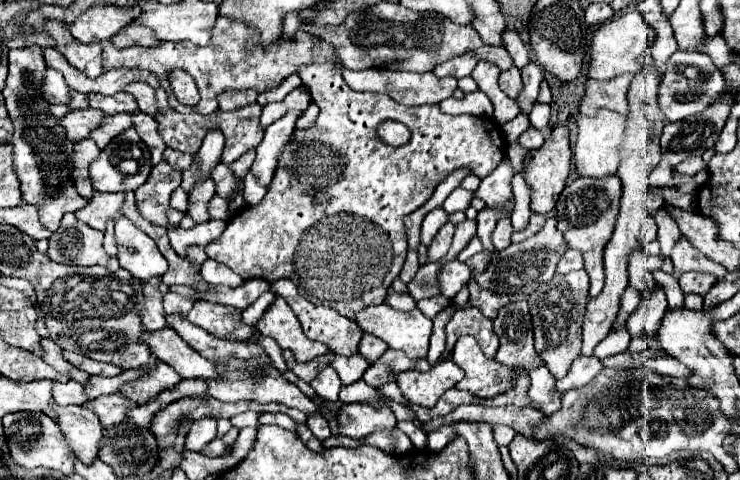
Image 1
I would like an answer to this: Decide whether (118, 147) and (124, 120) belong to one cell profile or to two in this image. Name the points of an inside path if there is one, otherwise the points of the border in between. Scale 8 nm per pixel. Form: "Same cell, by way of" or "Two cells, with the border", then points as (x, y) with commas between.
Two cells, with the border (101, 149), (106, 148), (113, 138), (119, 137), (119, 134), (123, 134), (123, 132), (134, 127)

